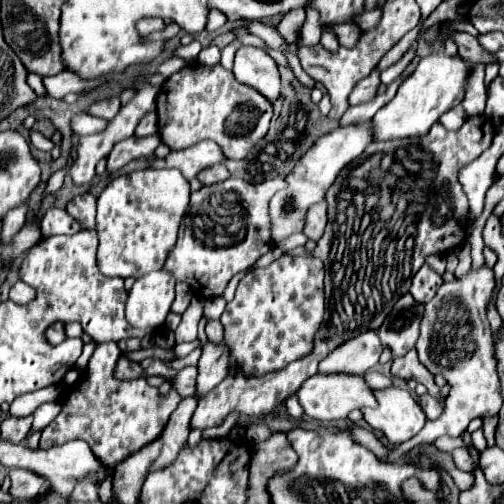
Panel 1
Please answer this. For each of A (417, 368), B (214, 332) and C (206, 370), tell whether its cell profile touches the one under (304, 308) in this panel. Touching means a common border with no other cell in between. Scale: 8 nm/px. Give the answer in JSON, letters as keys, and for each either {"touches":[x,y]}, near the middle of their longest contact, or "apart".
{"A":"apart","B":{"touches":[223,329]},"C":{"touches":[228,350]}}

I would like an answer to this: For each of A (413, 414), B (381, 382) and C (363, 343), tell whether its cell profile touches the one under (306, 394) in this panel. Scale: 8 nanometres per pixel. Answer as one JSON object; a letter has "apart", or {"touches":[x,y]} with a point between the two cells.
{"A":{"touches":[376,400]},"B":{"touches":[367,382]},"C":{"touches":[340,372]}}

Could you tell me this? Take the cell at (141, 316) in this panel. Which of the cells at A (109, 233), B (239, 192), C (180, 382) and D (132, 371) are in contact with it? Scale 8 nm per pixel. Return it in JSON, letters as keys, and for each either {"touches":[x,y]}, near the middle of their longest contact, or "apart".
{"A":{"touches":[149,272]},"B":{"touches":[171,273]},"C":"apart","D":"apart"}

